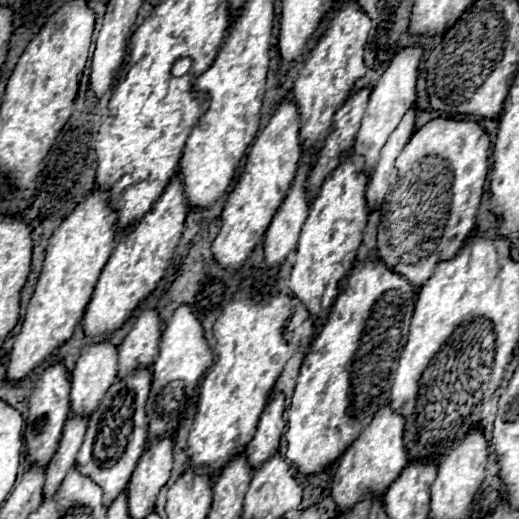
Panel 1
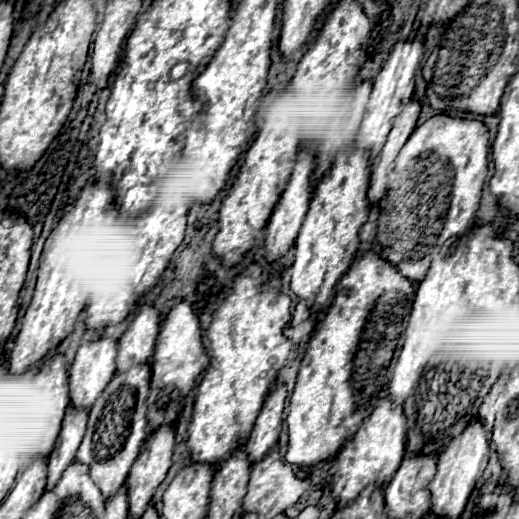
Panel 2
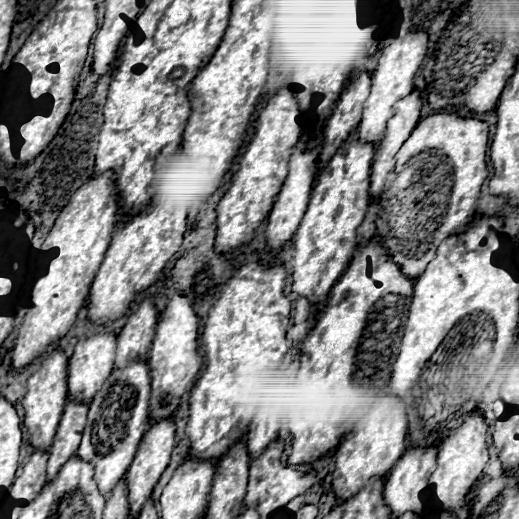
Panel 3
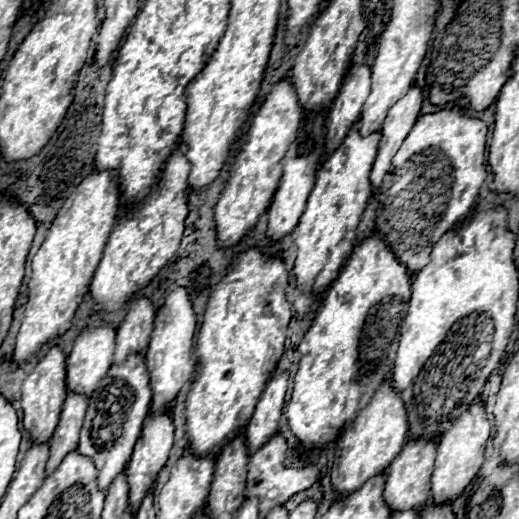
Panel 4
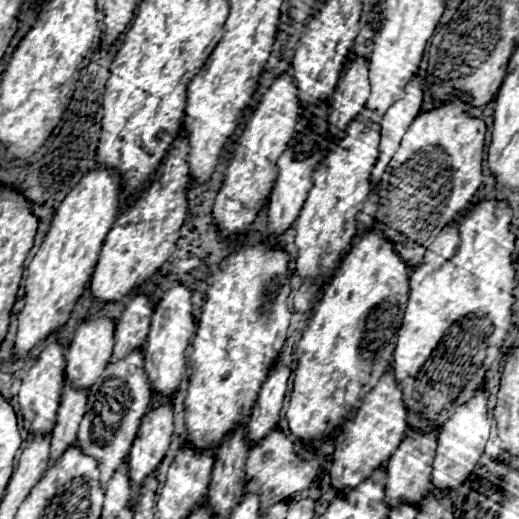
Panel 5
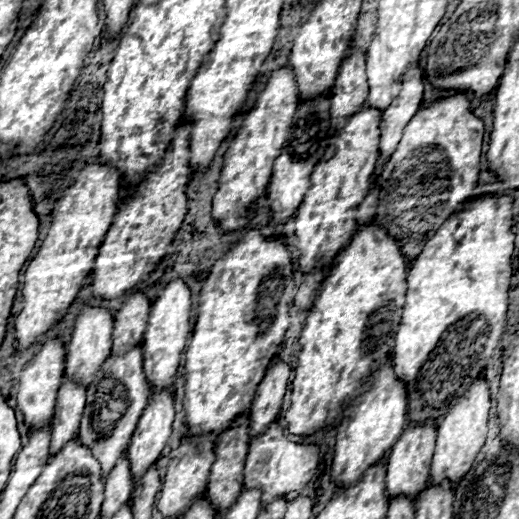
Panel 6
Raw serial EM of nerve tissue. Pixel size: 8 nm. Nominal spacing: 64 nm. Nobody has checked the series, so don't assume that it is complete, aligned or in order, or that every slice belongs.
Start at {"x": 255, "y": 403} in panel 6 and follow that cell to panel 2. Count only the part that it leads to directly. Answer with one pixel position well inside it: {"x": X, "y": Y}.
{"x": 264, "y": 435}

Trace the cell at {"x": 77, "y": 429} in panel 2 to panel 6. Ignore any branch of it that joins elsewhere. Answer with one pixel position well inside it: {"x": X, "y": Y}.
{"x": 72, "y": 398}

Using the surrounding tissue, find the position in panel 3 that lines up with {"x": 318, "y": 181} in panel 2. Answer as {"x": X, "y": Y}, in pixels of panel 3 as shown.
{"x": 318, "y": 181}

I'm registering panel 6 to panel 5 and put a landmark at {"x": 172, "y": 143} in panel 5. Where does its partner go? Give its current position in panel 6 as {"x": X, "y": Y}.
{"x": 172, "y": 143}

